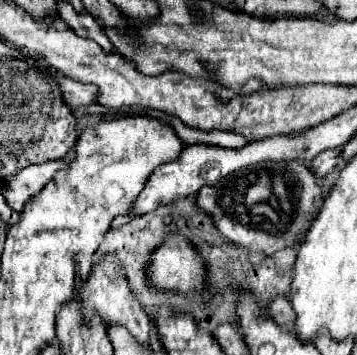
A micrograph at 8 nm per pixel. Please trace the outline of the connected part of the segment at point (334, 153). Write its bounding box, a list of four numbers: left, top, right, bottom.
[311,148,341,178]

